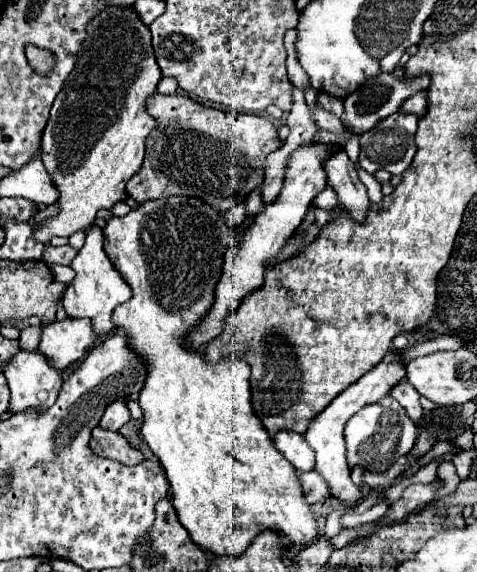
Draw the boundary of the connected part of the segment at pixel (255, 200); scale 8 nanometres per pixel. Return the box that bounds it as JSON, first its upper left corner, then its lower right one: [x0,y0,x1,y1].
[247,183,263,215]

